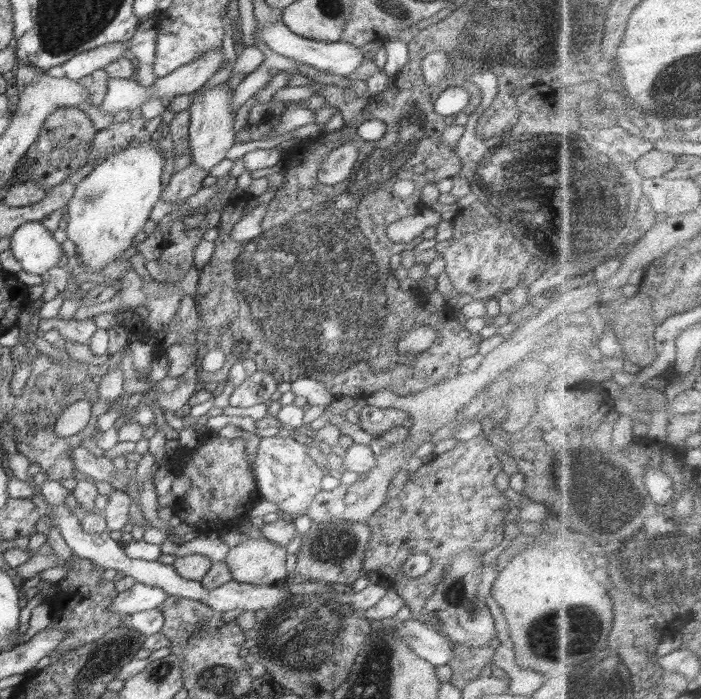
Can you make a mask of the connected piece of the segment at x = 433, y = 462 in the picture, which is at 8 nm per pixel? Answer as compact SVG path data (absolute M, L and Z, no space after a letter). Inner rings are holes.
M472 438L459 442L453 449L440 455L434 453L434 446L436 441L428 440L412 454L412 458L404 466L408 472L408 480L401 493L394 499L390 498L367 520L372 534L366 544L362 564L364 571L376 572L380 578L390 580L395 592L404 600L405 606L411 609L413 620L435 626L435 630L439 632L435 619L423 614L425 601L433 594L436 581L442 577L444 567L460 551L474 547L480 553L485 553L502 542L506 528L504 518L511 509L512 502L494 485L496 475L502 472L502 462L498 460L492 442ZM414 553L428 553L432 557L432 566L422 576L408 578L401 573L401 566L408 559L408 555Z

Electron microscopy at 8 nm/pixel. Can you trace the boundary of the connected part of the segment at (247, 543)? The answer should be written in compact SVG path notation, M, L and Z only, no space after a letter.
M243 537L239 544L229 548L223 561L230 567L232 579L244 584L272 585L289 577L286 571L286 547L266 539Z

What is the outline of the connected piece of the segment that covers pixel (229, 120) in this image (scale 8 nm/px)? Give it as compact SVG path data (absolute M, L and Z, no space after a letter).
M226 81L202 94L193 93L190 97L189 144L192 164L209 172L226 158L228 150L235 144L237 133L234 131L234 125L237 112L230 107L234 89L230 88Z

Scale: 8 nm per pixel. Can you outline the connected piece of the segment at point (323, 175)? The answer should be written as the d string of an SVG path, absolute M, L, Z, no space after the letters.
M352 148L352 152L346 152L342 158L338 156L338 150L332 150L322 160L317 175L317 180L324 185L333 186L349 178L358 156L358 150Z

